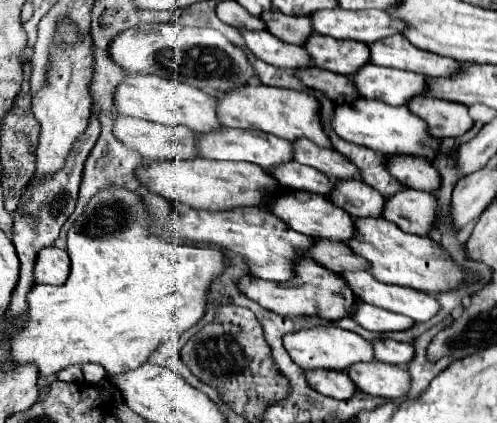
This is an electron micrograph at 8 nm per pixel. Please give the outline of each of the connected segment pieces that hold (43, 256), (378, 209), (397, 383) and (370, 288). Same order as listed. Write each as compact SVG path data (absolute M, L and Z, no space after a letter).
M56 246L44 248L38 252L34 276L40 284L52 284L62 286L70 274L70 258L66 250L60 250Z
M338 180L330 200L352 218L380 218L386 198L362 180Z
M378 360L354 364L348 368L348 376L362 392L380 398L406 398L410 390L410 374L404 366L400 368Z
M344 272L342 276L352 292L366 304L410 316L416 322L426 322L440 312L440 304L432 294L378 282L370 272Z

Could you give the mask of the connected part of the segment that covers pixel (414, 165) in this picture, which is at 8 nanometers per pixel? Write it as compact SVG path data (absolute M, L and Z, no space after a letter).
M392 156L388 162L392 176L408 188L436 192L440 188L440 172L430 160L412 156Z

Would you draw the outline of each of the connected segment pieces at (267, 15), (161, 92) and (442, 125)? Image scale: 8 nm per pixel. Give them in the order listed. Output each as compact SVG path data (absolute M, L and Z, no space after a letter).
M272 10L272 12L264 12L260 18L266 22L270 34L274 34L276 38L288 44L302 46L304 40L312 36L310 16L286 16L280 10Z
M130 74L118 88L116 88L116 110L120 116L142 118L158 124L184 124L196 132L216 132L216 128L224 128L216 116L216 98L196 90L184 82L164 80L154 74Z
M416 96L408 102L412 114L428 124L428 130L438 138L458 138L466 134L474 120L468 114L468 106L458 102L446 102L432 96Z

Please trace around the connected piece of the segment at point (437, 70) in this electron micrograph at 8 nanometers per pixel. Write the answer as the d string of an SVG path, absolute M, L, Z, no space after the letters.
M404 34L388 36L370 44L372 64L410 70L424 76L456 76L460 64L452 58L442 58L428 50L416 48Z

